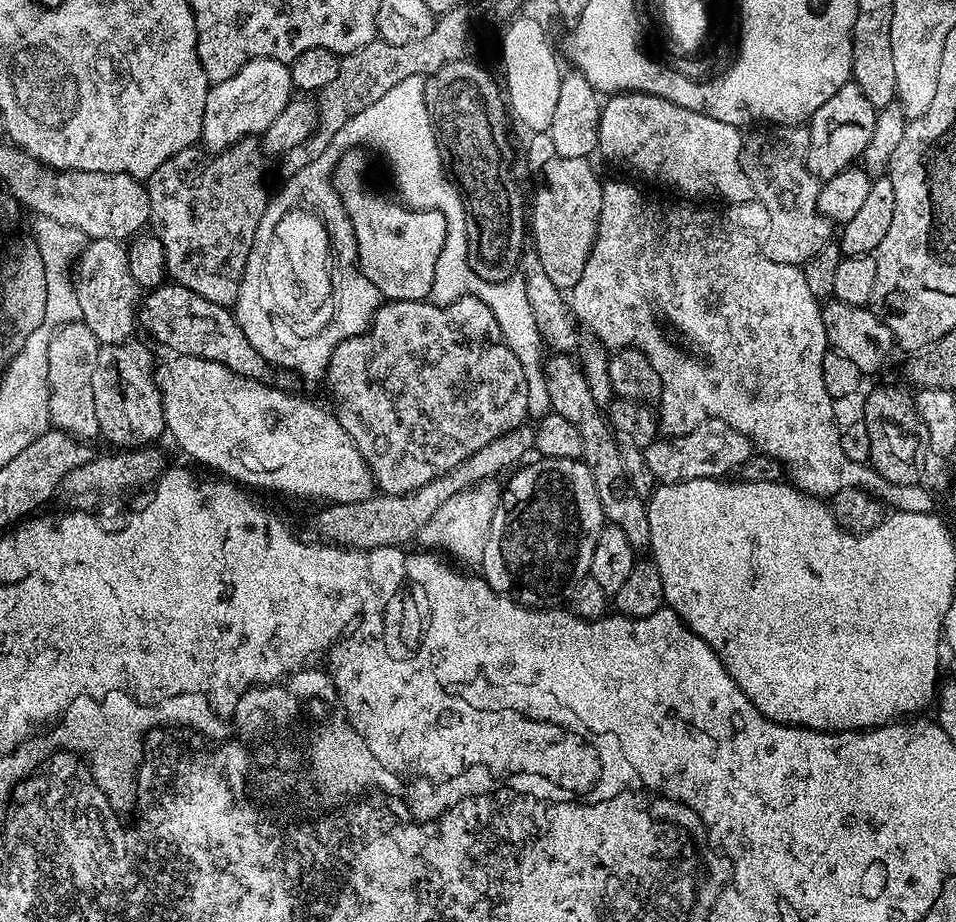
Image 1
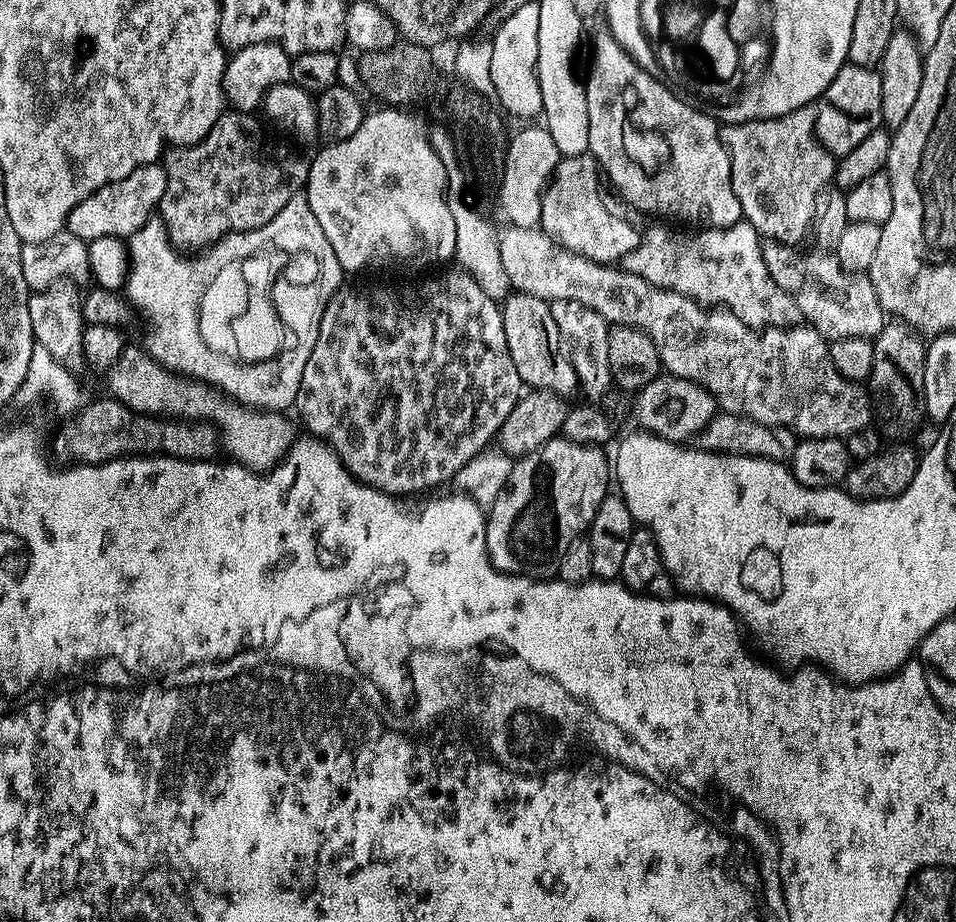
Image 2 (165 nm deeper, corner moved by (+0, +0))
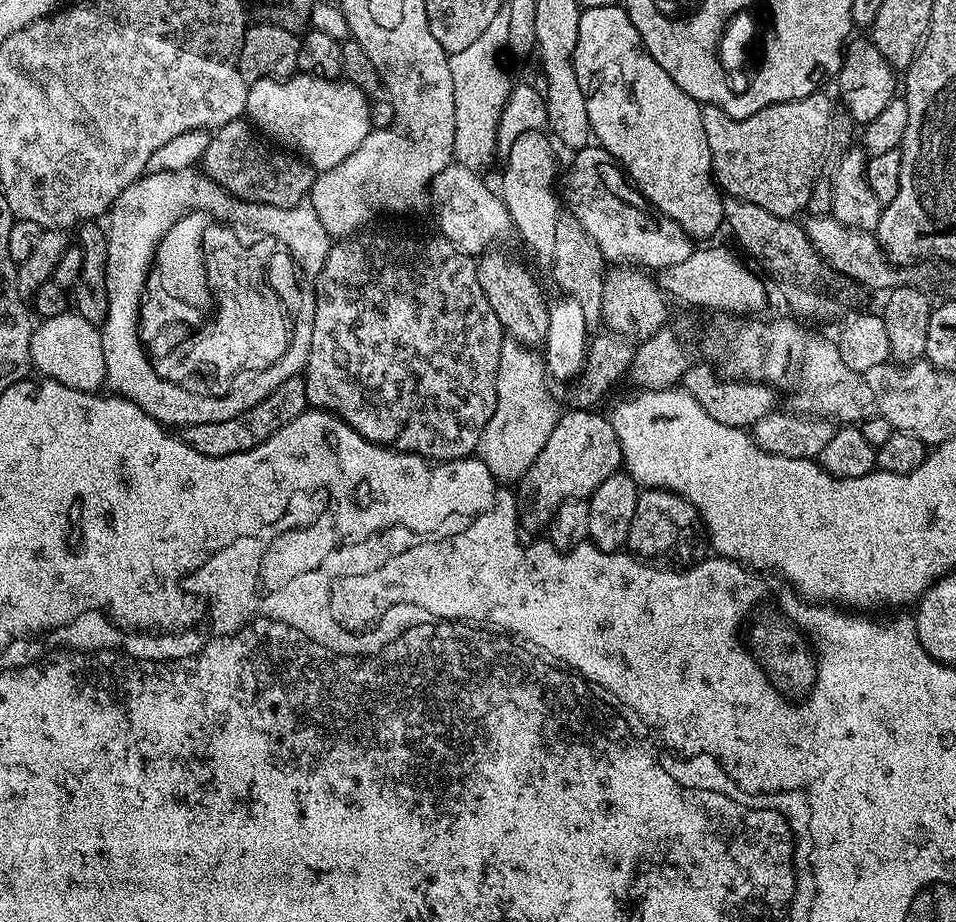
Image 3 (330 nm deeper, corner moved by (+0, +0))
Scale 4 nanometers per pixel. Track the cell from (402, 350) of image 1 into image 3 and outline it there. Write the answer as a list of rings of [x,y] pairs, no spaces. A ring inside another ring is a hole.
[[[372,230],[337,239],[329,247],[324,268],[315,280],[316,308],[312,311],[310,350],[302,369],[309,405],[322,412],[334,413],[370,442],[395,446],[401,452],[414,452],[429,462],[471,457],[476,451],[482,430],[486,430],[486,422],[490,422],[494,414],[499,354],[506,339],[506,330],[498,322],[498,314],[490,310],[490,302],[486,302],[486,294],[482,294],[476,273],[477,261],[462,254],[462,250],[436,234],[429,240],[415,240],[412,236],[383,236],[380,232],[368,231]]]

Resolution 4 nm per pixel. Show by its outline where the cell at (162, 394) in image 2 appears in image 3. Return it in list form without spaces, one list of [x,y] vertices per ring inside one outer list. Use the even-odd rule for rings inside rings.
[[[66,310],[49,320],[41,319],[33,327],[30,338],[32,368],[41,377],[56,380],[62,386],[70,386],[83,392],[97,391],[106,380],[100,328],[79,316],[75,310]]]

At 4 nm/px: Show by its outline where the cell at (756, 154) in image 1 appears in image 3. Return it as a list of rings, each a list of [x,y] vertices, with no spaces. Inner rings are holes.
[[[821,90],[801,100],[766,106],[741,120],[730,118],[713,104],[703,105],[702,130],[706,130],[717,185],[731,199],[754,202],[775,216],[799,217],[799,212],[807,209],[816,177],[822,172],[826,130],[834,113],[826,93]]]

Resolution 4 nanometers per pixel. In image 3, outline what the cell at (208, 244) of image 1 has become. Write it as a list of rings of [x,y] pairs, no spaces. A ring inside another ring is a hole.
[[[244,118],[224,124],[212,132],[210,146],[206,146],[202,159],[202,172],[231,196],[275,208],[293,208],[295,204],[305,203],[318,175],[307,160],[261,138],[257,129]]]

